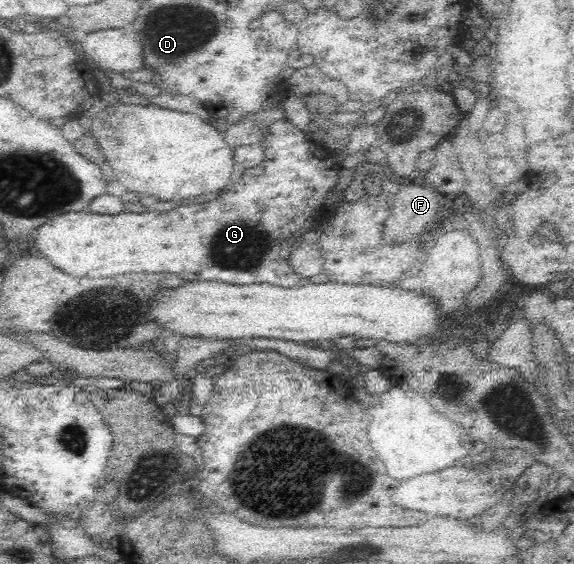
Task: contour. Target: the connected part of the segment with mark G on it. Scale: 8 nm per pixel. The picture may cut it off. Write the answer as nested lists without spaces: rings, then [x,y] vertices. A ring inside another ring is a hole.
[[[285,117],[267,127],[267,135],[260,145],[263,163],[242,171],[241,181],[231,185],[219,199],[177,207],[167,215],[67,213],[37,229],[35,247],[57,269],[75,277],[111,279],[139,273],[141,269],[147,273],[169,271],[189,281],[300,285],[304,280],[289,266],[289,255],[303,234],[314,229],[315,217],[335,191],[339,161],[324,144],[307,136]],[[135,263],[141,267],[135,267]]]

